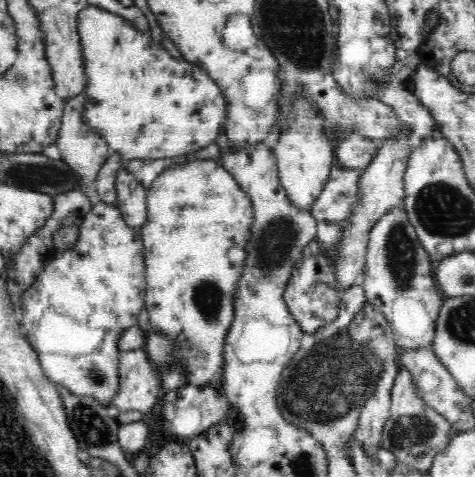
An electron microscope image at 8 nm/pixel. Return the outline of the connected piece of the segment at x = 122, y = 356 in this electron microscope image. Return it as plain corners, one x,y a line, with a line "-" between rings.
144,349
120,352
118,356
120,391
115,404
116,411
139,410
154,415
159,400
159,378
157,371
147,360

